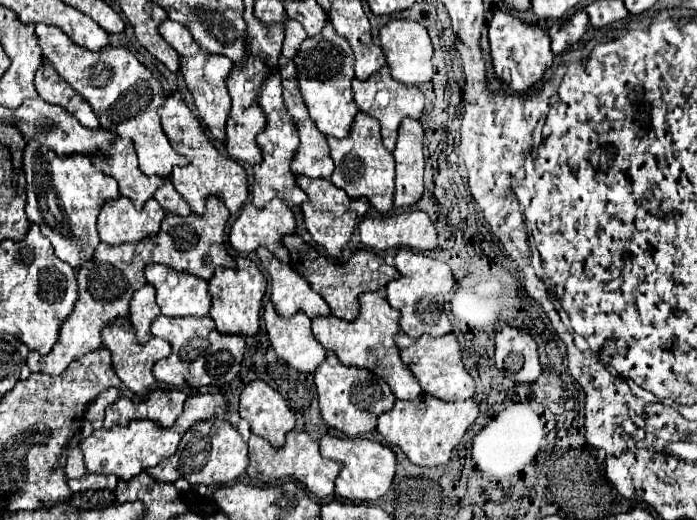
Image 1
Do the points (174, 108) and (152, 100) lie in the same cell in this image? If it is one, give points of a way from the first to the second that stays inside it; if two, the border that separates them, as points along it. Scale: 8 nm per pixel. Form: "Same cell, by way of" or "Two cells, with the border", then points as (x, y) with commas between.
Two cells, with the border (169, 95), (163, 107), (160, 108), (160, 122), (163, 131), (169, 138), (171, 147), (179, 155), (185, 156), (188, 161)

